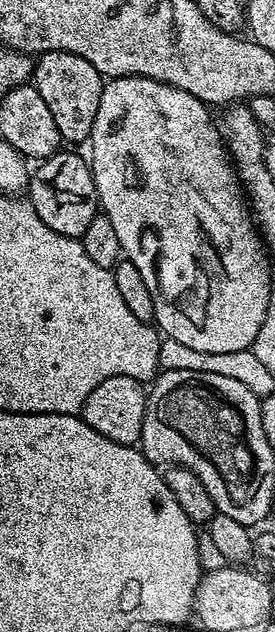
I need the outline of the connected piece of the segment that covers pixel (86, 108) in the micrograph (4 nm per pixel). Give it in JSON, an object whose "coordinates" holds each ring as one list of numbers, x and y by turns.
{"coordinates":[[51,50,35,59,36,91,38,96,42,96,42,101,50,107,50,113,54,115,54,124,65,143,87,143,91,139,94,116,98,116,98,104,102,100,105,81,104,75,98,72,98,68,94,68,94,64,90,64,90,60,74,56,74,52]]}

